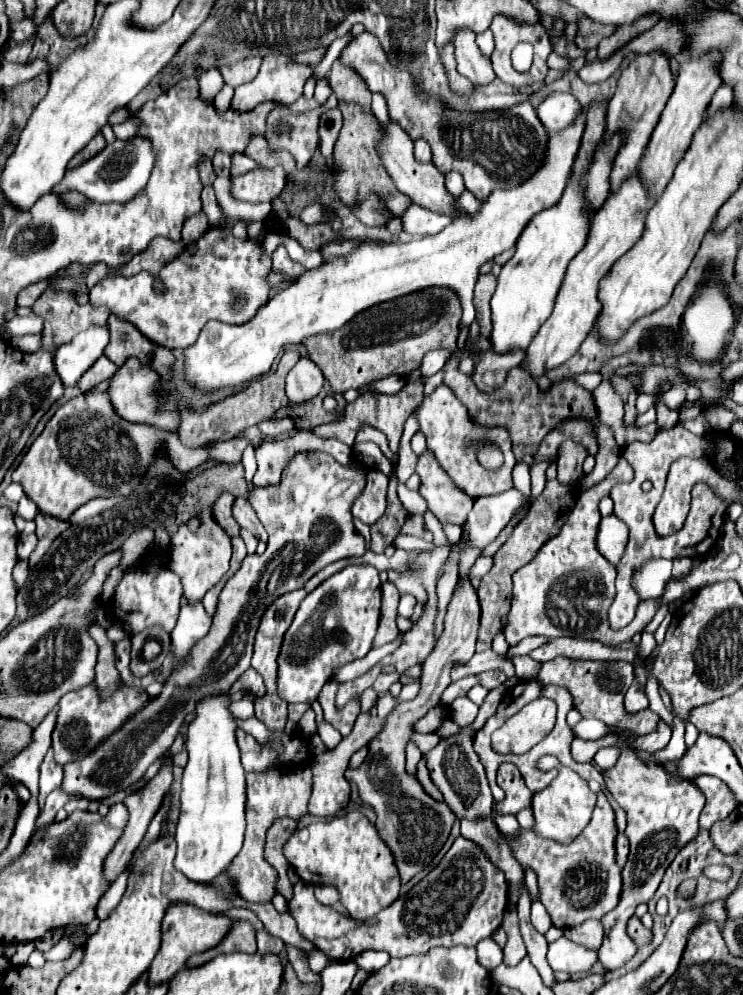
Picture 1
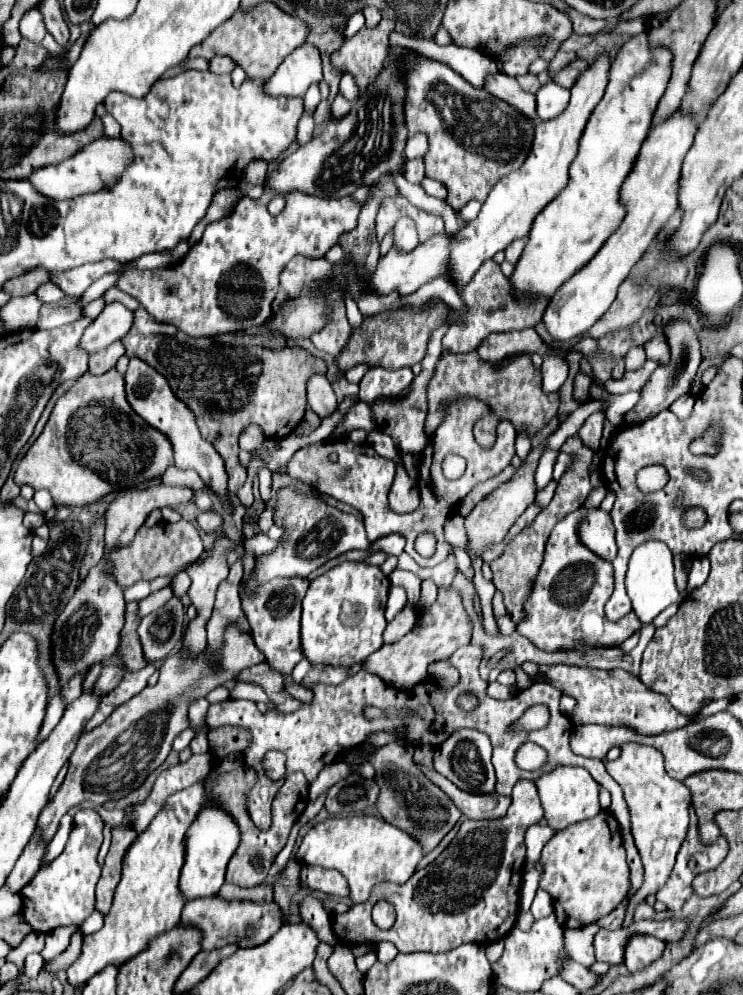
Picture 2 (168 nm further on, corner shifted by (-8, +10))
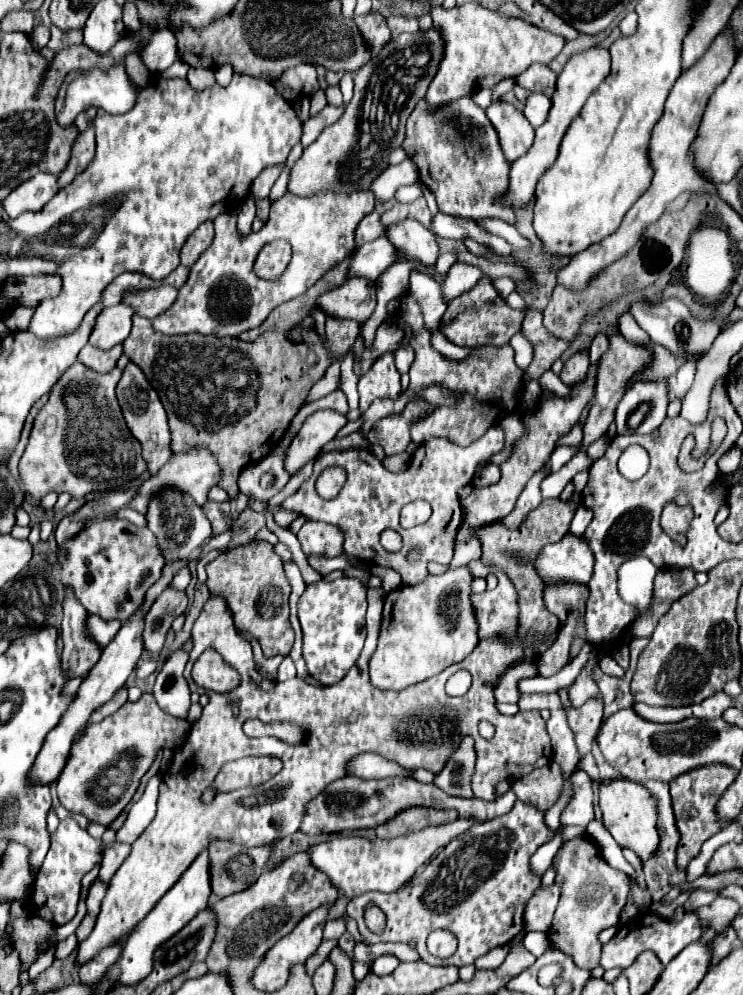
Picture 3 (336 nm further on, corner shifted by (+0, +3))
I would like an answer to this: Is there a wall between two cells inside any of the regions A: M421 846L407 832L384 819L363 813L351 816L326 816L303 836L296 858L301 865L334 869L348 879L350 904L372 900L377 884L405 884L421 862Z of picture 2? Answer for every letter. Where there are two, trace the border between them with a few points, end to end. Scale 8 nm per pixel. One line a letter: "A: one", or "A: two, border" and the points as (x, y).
A: one

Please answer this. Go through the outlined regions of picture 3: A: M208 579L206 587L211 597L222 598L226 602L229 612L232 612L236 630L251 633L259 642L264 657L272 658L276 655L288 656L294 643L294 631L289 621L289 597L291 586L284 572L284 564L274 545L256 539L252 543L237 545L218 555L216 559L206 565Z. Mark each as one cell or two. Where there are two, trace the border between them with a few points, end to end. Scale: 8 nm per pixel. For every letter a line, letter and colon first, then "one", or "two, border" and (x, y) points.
A: one

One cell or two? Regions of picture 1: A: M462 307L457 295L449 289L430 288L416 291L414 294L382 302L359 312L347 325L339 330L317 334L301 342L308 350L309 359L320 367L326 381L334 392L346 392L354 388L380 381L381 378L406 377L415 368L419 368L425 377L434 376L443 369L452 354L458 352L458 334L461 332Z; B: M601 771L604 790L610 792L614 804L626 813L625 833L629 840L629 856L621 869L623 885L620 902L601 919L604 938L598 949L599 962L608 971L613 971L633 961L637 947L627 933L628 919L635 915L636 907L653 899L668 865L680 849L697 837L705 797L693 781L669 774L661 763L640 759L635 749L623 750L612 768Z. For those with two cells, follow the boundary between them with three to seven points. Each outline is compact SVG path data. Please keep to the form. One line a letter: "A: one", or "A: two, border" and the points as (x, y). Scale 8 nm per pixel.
A: two, border (452, 353), (444, 348), (431, 349), (422, 358), (419, 368)
B: one

